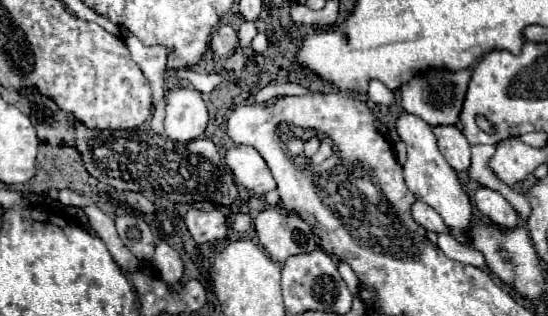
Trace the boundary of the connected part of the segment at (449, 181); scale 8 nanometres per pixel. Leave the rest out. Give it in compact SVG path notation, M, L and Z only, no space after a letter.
M401 112L395 120L395 130L401 136L401 140L407 146L407 162L403 166L405 172L405 182L407 188L415 194L417 200L429 204L433 210L437 210L443 220L449 224L453 236L459 242L467 242L465 230L469 230L469 224L473 222L473 212L471 212L471 202L467 192L463 190L457 172L447 164L447 160L443 158L443 154L437 148L437 136L433 134L431 126L427 122L423 122L419 116L409 114L409 112Z

